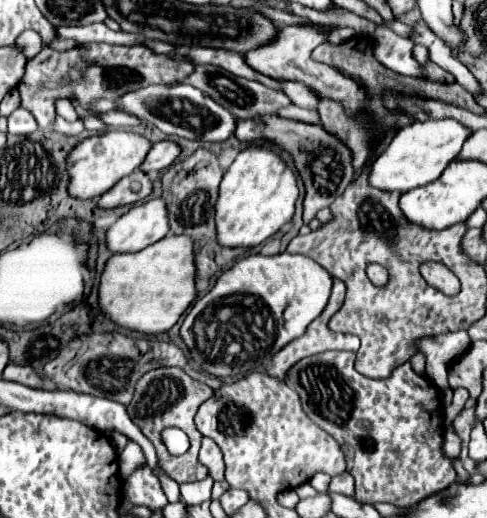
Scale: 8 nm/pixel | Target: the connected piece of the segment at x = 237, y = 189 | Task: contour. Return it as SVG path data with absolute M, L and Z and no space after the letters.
M268 146L244 148L226 170L220 184L220 196L216 202L218 242L230 248L262 244L292 220L298 194L296 174L276 152Z

